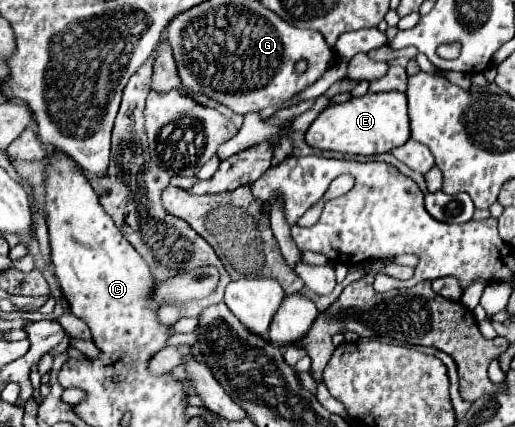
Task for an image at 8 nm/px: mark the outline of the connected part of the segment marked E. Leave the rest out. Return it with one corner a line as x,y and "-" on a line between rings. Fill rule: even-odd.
382,92
382,94
364,94
352,98
344,104
330,106
320,112
306,132
308,146
316,150
336,150
342,154
360,154
372,156
390,152
396,146
402,146
410,138
410,124
406,112
406,94
402,92

